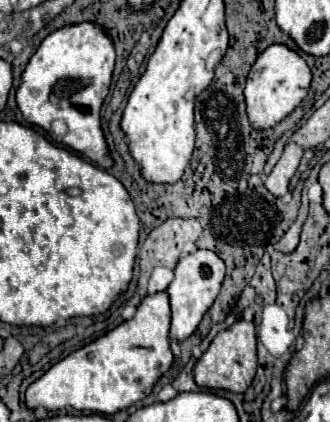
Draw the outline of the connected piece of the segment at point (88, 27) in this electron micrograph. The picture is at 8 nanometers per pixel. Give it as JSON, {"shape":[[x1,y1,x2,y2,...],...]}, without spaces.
{"shape":[[80,22,58,28,42,40,30,58,22,74,22,84,16,90,18,108,30,124,36,124,46,132,50,132,54,120,64,120,68,124,68,132,60,142,84,154,98,166,112,168,114,160,102,130,100,108,110,92,114,64,116,50,108,28,96,22]]}

